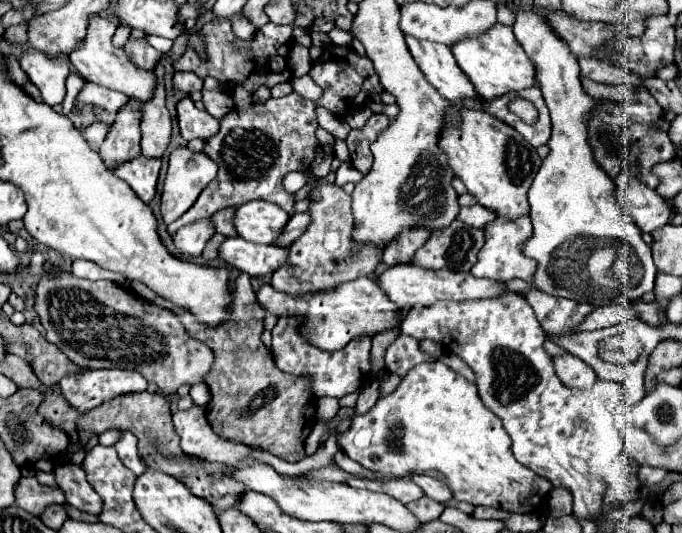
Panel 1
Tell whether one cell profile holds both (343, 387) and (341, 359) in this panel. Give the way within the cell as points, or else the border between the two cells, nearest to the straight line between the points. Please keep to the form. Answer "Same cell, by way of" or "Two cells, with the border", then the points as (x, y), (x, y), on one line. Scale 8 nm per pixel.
Same cell, by way of (337, 380)

